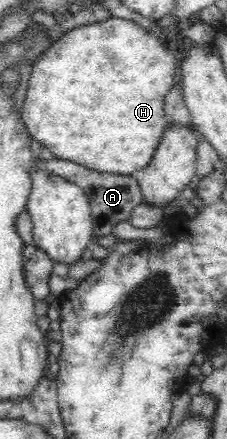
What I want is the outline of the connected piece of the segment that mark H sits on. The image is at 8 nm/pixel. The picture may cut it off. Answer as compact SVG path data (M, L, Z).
M110 16L104 21L88 23L66 31L60 38L52 42L50 47L40 55L33 63L32 77L28 81L28 93L22 109L22 121L32 136L32 140L46 146L56 158L66 159L79 163L88 169L102 173L121 173L122 175L134 174L140 168L146 167L156 152L168 122L165 120L165 96L172 89L177 81L179 63L174 55L172 43L168 43L158 33L144 29L139 23L122 19L121 17Z

